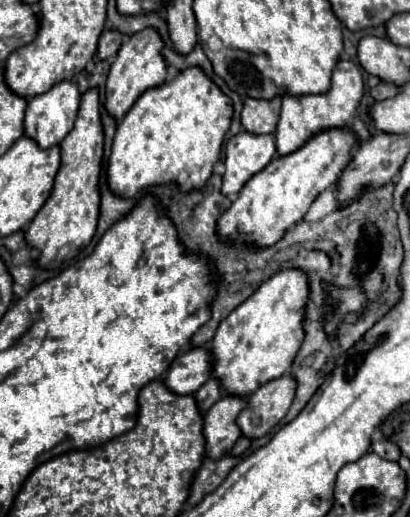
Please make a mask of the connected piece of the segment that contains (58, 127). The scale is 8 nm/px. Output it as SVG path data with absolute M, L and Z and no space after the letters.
M63 80L59 84L55 84L51 90L47 90L45 94L33 96L27 104L27 112L25 112L25 134L29 138L33 138L41 148L49 148L53 144L59 144L73 128L77 110L79 110L79 88L77 82L73 80Z

